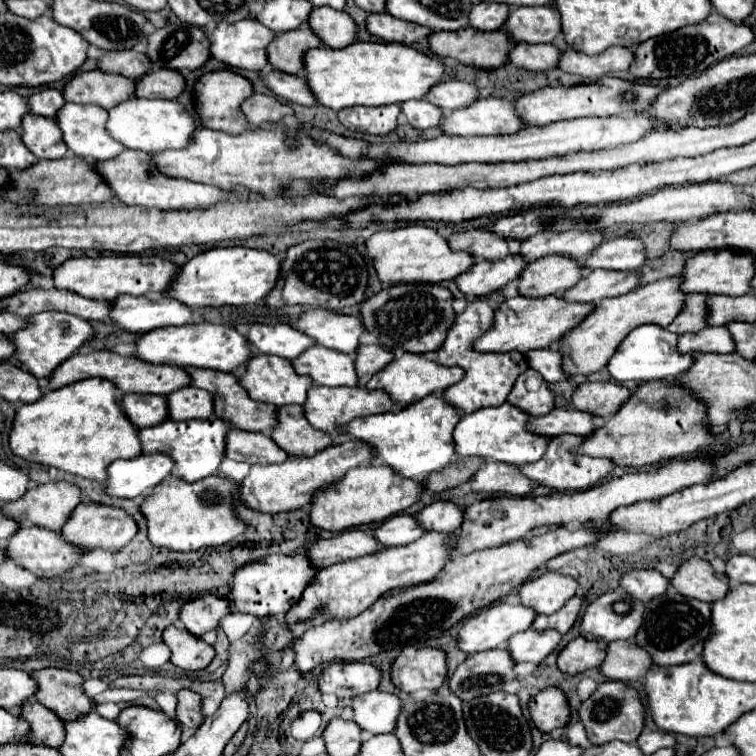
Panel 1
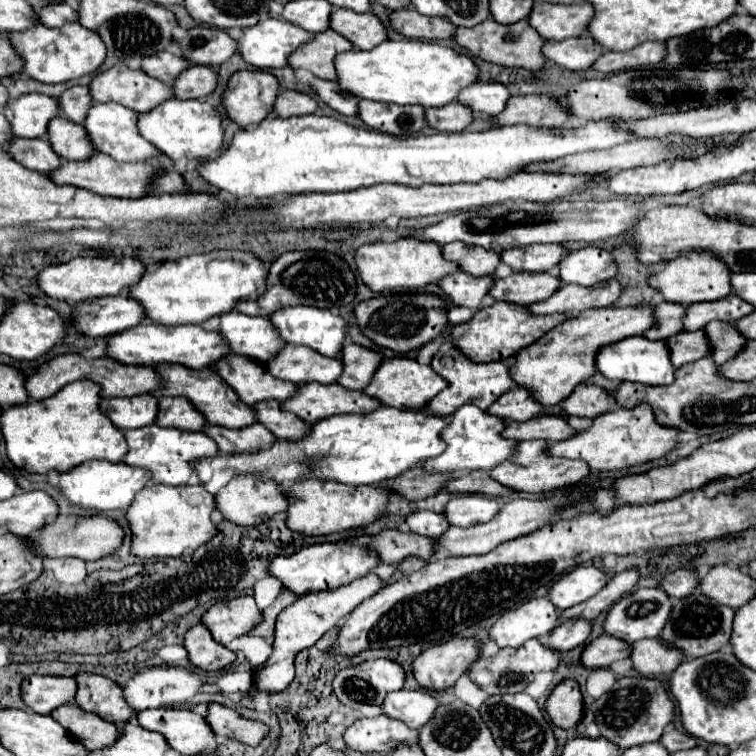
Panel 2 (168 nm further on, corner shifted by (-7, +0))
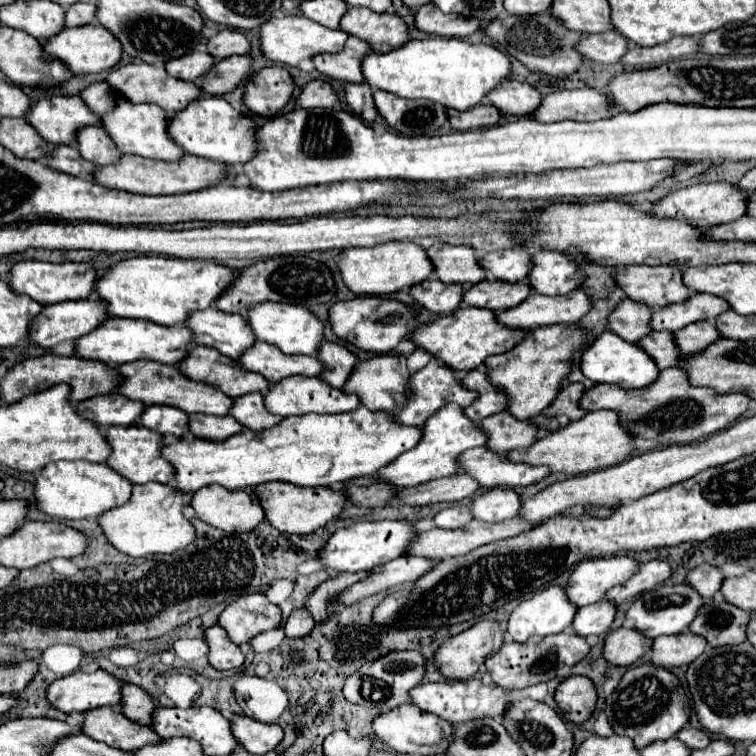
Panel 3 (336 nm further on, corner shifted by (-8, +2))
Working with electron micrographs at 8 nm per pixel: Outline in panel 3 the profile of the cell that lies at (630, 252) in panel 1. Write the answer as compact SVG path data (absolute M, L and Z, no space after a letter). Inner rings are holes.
M532 251L530 285L534 291L544 295L564 295L580 287L580 265L556 251Z

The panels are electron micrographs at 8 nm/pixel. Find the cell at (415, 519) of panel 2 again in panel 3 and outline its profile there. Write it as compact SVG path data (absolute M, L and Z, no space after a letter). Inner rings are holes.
M450 507L450 509L442 509L440 513L436 513L432 521L440 529L458 529L472 521L472 513L468 507Z

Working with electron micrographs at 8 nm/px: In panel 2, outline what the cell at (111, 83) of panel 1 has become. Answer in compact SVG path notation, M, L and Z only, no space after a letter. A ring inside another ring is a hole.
M117 63L113 65L111 69L95 75L95 79L91 81L89 85L91 89L91 95L97 103L107 103L107 101L115 101L115 103L121 103L125 107L131 107L133 111L137 113L149 113L151 109L155 109L157 105L169 101L169 99L175 99L173 95L173 87L171 85L165 85L161 83L159 79L153 79L149 77L145 71L141 69L131 69L131 67L125 67L123 63Z

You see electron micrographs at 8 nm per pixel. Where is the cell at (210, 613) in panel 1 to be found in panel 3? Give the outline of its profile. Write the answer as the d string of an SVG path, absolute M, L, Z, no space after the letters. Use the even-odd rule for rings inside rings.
M252 593L228 605L220 613L218 625L226 629L232 643L244 645L254 635L276 629L280 625L280 619L282 613L276 605L272 605L262 593Z

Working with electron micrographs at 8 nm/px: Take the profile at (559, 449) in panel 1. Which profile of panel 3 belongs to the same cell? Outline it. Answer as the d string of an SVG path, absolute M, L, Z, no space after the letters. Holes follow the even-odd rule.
M488 447L468 449L460 455L464 473L472 475L482 487L528 487L550 475L548 467L534 467L528 463L508 461L506 455Z

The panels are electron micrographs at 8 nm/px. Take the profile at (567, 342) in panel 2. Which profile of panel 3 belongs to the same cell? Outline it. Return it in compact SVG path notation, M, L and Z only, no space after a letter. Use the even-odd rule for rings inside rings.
M548 325L548 329L534 329L514 349L488 357L488 377L492 385L502 387L510 401L508 411L520 421L528 421L540 415L564 387L566 377L572 371L572 357L588 345L588 333L580 325Z

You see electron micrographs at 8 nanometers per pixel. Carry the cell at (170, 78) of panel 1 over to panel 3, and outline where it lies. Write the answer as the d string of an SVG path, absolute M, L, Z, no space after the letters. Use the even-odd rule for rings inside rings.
M228 57L222 61L216 61L212 69L204 77L200 77L198 87L202 95L224 95L232 91L248 73L250 69L250 57Z

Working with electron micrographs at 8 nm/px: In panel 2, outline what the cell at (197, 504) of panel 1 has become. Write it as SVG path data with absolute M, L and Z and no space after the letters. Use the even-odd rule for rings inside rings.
M147 485L139 491L125 511L125 519L131 529L131 553L141 559L149 557L179 557L195 551L215 535L211 511L215 509L213 495L201 485L171 487L171 485Z

